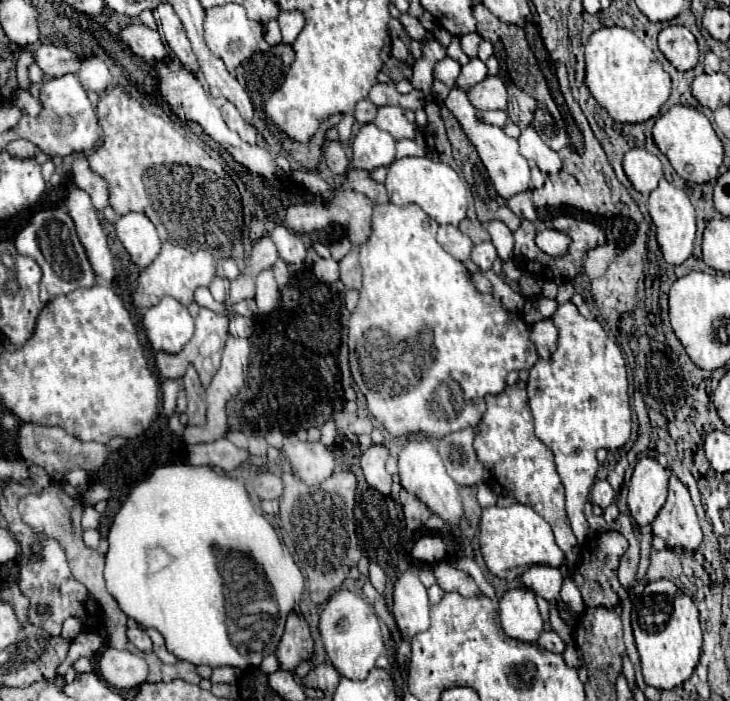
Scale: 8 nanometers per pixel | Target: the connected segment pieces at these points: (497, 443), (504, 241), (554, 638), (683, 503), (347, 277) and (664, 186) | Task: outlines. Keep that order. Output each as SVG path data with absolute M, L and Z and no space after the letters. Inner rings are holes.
M518 381L512 387L506 387L498 395L486 397L486 413L482 415L480 423L476 425L476 457L484 465L484 483L496 493L514 495L516 501L532 505L536 513L540 513L554 531L558 547L564 551L568 561L578 561L578 543L570 529L566 509L564 509L564 485L556 473L554 453L544 445L532 427L532 413L528 407L526 397L526 383Z
M490 221L488 223L488 233L492 235L492 243L494 243L500 259L506 261L508 257L512 257L512 249L514 249L512 231L502 221Z
M544 631L538 639L538 645L552 653L564 653L564 649L566 649L566 643L554 631Z
M670 475L668 499L650 527L652 533L664 539L672 549L682 547L694 553L700 547L702 529L696 519L694 503L690 499L688 487L676 475Z
M352 249L340 261L340 281L346 285L346 289L360 289L362 287L362 269L358 263L358 251L356 249Z
M660 179L660 185L650 193L648 213L656 225L656 239L662 249L664 259L670 265L684 263L692 255L694 233L696 233L696 215L694 215L694 207L692 207L688 195L682 189L670 185L666 179Z

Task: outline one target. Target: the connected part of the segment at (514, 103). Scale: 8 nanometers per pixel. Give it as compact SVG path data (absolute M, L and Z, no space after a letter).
M508 85L508 117L512 123L516 123L520 129L528 127L534 111L536 111L536 101L526 95L522 89L518 89L516 85Z

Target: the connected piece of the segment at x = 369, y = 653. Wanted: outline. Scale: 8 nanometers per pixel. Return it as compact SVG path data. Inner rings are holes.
M340 589L328 599L328 603L320 613L318 629L326 655L340 673L340 677L362 681L370 673L370 669L374 669L376 659L384 653L380 623L372 605L352 591Z

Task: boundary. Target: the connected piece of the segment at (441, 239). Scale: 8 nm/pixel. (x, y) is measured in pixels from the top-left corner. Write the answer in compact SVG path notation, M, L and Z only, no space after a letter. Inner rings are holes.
M440 225L440 229L438 229L438 243L440 243L450 255L454 255L458 261L470 259L472 241L470 241L470 237L464 235L456 225Z

